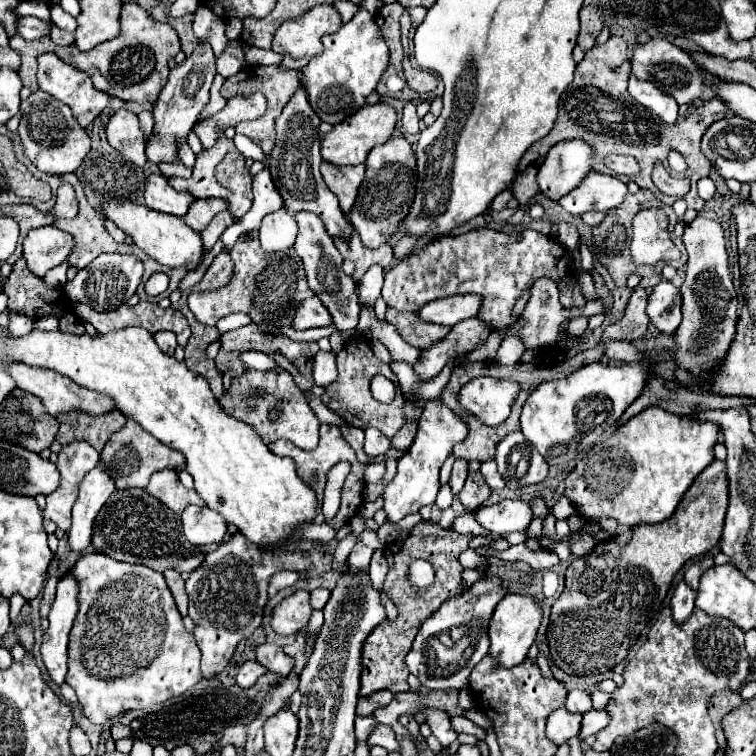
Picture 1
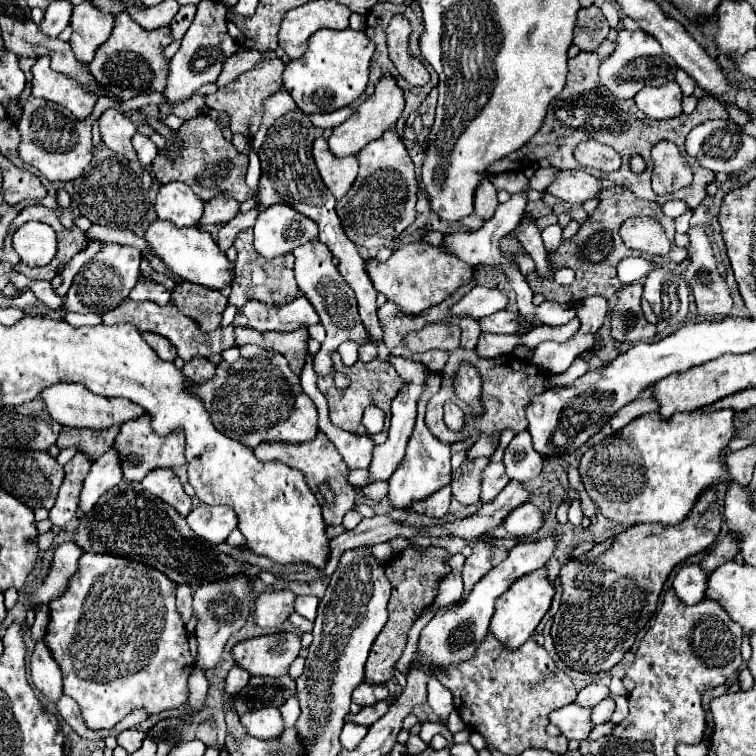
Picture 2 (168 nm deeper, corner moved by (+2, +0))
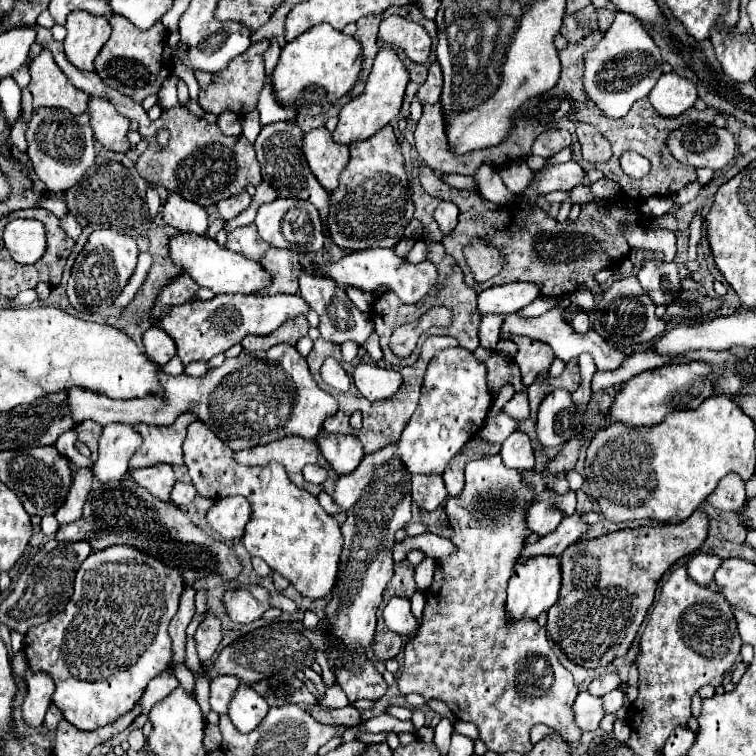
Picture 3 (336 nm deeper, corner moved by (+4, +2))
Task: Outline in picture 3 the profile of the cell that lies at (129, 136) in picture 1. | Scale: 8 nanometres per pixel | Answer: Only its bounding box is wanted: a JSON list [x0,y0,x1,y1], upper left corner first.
[89,98,131,152]

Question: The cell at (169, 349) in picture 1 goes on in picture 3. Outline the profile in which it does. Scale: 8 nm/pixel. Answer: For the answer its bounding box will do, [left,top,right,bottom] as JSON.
[143,326,177,368]

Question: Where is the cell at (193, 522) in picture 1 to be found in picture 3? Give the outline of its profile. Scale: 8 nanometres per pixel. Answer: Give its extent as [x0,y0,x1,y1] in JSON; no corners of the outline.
[207,496,251,538]

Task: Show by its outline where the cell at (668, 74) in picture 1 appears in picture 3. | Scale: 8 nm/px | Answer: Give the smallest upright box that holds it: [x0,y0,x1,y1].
[583,12,661,118]

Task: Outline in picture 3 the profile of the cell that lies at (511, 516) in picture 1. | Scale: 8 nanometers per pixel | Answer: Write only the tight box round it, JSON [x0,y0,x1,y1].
[527,500,563,536]

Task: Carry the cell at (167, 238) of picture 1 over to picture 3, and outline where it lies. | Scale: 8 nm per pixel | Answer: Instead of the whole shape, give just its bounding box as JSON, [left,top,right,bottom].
[169,234,271,296]

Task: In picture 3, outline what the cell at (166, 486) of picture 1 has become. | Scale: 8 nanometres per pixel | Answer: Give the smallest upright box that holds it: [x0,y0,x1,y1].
[129,464,175,500]

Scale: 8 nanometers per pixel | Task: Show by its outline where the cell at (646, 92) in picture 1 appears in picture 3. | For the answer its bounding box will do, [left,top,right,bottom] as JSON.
[649,72,697,116]

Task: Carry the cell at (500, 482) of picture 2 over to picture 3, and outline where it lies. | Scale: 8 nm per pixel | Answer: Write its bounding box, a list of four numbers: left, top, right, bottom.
[397,454,581,754]

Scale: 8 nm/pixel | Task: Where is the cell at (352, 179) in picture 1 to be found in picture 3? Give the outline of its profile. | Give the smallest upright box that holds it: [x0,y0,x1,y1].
[303,126,349,192]

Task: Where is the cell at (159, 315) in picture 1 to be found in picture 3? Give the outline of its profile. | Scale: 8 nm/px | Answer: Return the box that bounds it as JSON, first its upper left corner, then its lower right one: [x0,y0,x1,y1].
[159,294,309,364]

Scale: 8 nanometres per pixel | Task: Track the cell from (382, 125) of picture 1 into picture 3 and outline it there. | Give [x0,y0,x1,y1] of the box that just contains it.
[333,46,409,144]

